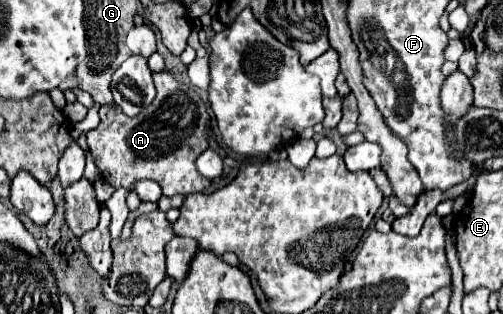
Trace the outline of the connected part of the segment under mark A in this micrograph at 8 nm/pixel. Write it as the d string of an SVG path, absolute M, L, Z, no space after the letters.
M168 71L154 73L154 85L156 99L136 117L126 117L118 107L102 105L98 109L100 125L86 131L88 149L96 167L114 189L124 187L132 191L138 181L150 179L162 187L162 195L166 197L206 191L210 181L194 165L196 157L208 149L204 133L210 127L210 115L206 105L192 87L182 85Z

